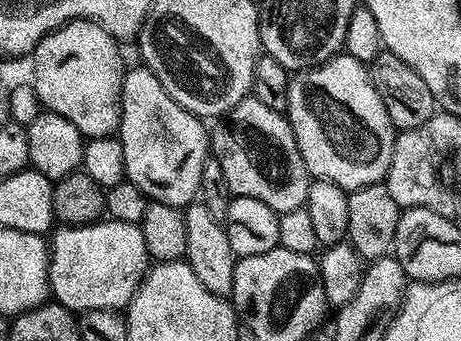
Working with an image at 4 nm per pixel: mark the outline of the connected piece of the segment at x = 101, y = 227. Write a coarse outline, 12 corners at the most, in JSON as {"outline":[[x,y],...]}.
{"outline":[[141,226],[53,232],[50,290],[75,313],[125,308],[151,262]]}

